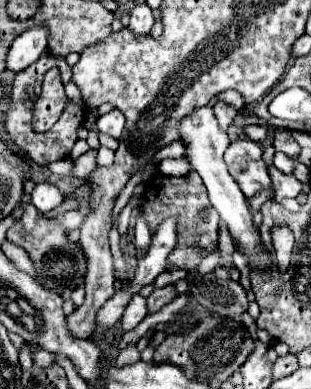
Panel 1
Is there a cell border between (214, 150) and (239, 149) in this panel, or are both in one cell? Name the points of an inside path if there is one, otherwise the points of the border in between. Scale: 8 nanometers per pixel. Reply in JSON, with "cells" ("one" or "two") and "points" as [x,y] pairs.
{"cells":"two","points":[[231,142],[225,151],[223,159],[228,167],[230,176],[238,183],[240,190],[242,190],[244,196],[249,201]]}

